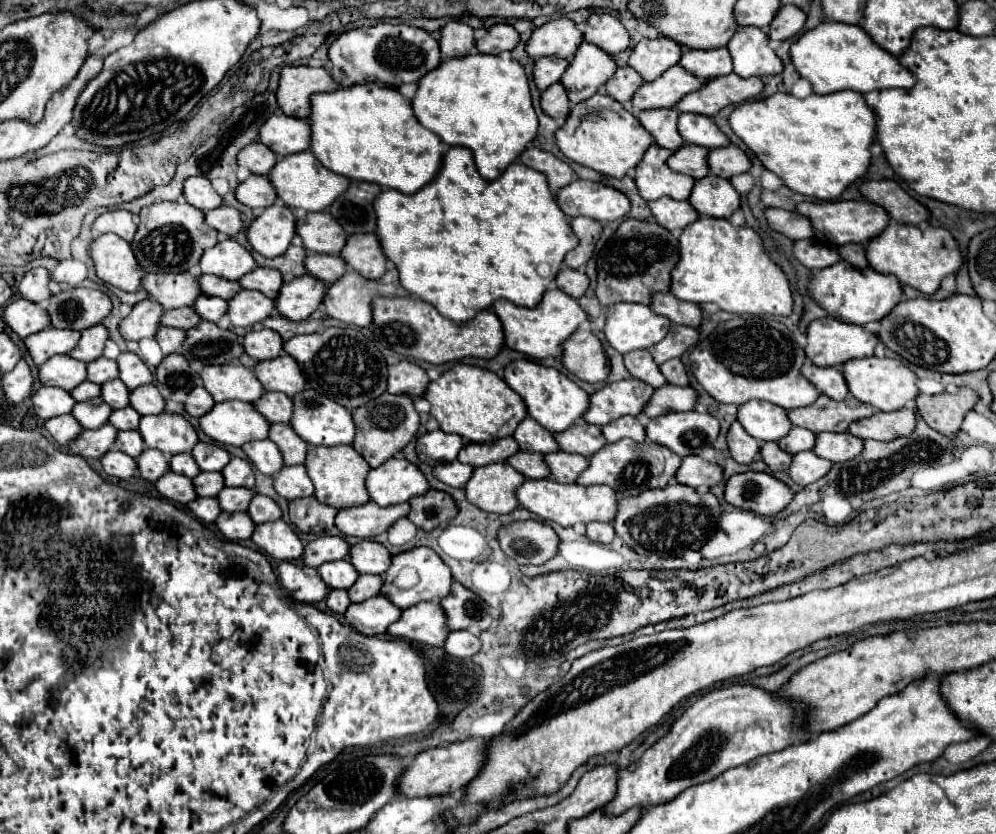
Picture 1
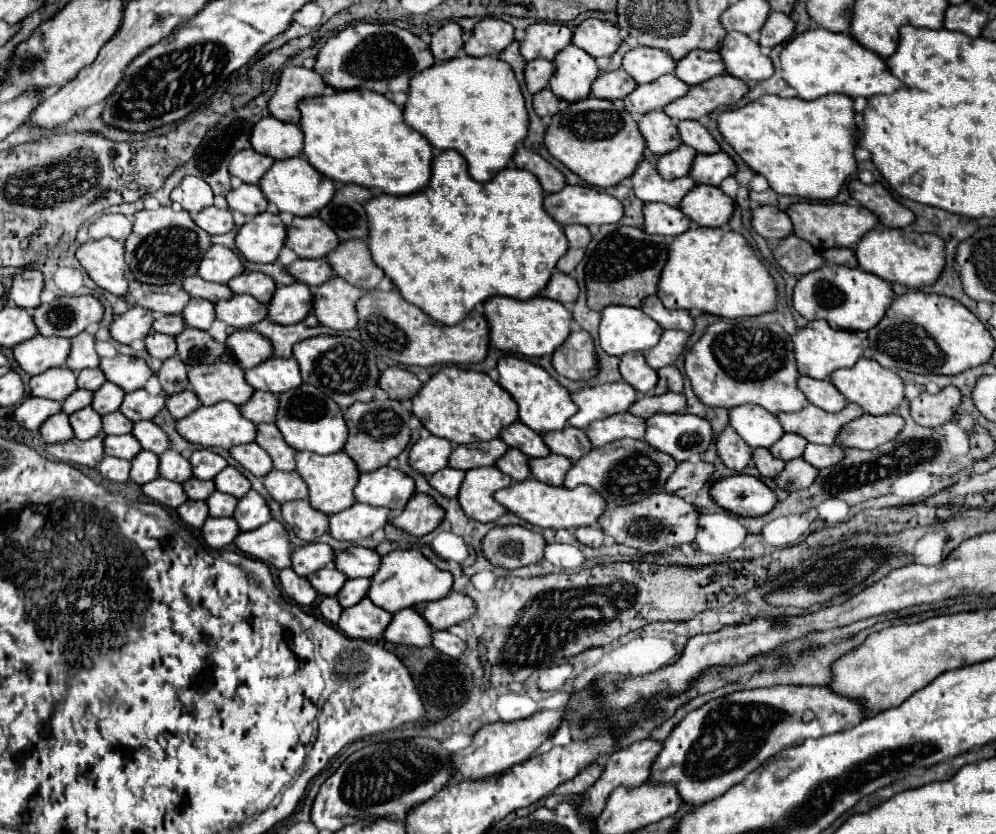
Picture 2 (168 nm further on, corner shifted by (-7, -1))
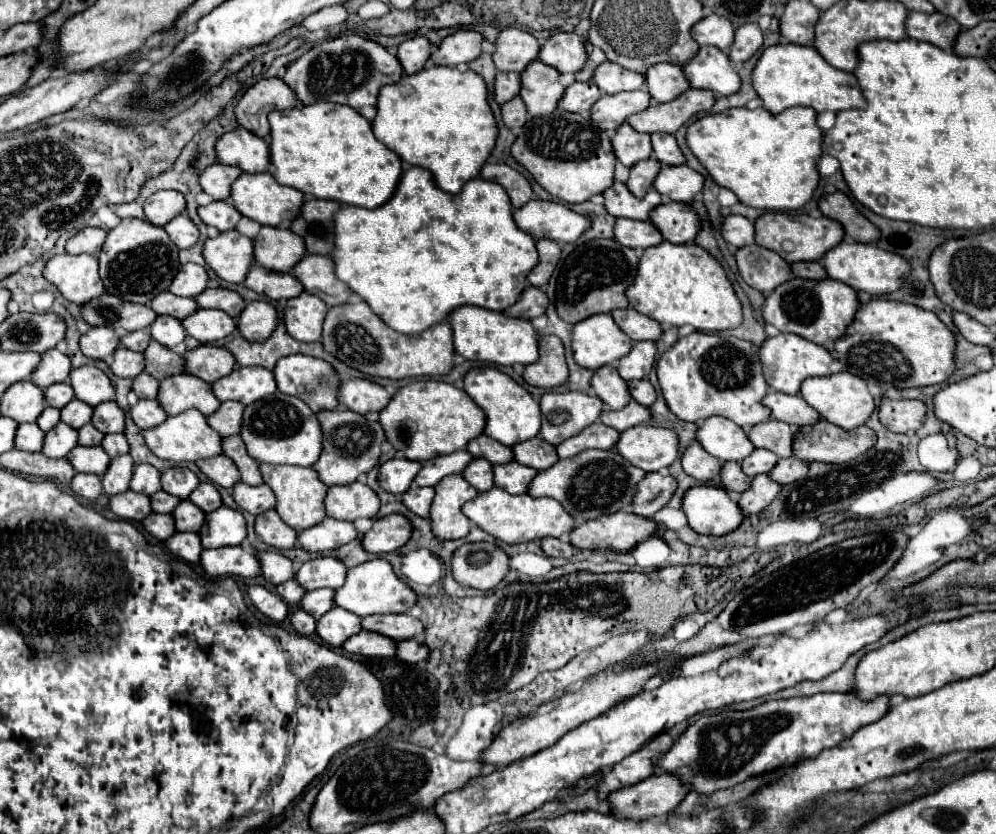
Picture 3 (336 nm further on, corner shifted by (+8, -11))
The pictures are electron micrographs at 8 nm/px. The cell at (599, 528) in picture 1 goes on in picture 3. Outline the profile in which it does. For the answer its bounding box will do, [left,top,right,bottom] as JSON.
[541,537,575,559]

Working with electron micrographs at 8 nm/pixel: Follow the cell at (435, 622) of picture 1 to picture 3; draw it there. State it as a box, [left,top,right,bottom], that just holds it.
[343,631,397,657]

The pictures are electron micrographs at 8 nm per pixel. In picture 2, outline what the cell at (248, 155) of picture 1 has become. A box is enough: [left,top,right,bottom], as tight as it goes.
[228,149,274,185]

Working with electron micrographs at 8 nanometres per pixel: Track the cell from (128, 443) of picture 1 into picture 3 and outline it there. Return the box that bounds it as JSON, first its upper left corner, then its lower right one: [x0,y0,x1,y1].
[67,445,111,475]

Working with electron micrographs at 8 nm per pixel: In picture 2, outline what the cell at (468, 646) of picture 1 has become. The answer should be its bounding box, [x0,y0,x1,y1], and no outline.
[432,631,466,657]

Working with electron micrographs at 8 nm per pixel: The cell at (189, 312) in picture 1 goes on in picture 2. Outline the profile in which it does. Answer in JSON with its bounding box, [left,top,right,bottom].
[152,315,184,337]

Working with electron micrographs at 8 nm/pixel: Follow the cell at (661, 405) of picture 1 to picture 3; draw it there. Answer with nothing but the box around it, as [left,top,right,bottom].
[601,403,651,433]

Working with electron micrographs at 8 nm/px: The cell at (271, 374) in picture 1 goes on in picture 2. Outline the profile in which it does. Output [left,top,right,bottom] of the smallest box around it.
[244,357,302,395]

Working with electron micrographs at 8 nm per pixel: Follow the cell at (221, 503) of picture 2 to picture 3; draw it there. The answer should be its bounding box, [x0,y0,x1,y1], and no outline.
[173,499,205,531]

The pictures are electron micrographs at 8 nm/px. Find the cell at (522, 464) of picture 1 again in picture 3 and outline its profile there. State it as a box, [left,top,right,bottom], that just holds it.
[463,459,495,491]

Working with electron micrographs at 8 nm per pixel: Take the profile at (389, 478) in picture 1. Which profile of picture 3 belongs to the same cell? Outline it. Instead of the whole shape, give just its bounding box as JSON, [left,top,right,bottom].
[325,481,379,521]

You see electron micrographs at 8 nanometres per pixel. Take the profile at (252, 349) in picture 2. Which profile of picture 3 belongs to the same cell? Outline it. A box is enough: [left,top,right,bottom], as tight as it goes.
[183,345,237,383]

